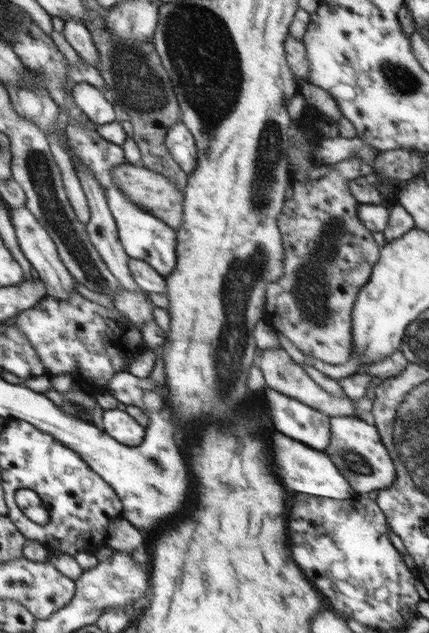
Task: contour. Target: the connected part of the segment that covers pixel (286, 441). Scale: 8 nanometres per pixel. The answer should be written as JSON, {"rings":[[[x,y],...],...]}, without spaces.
{"rings":[[[281,432],[271,434],[271,450],[275,450],[275,474],[279,474],[279,480],[283,482],[283,486],[287,486],[287,490],[335,500],[347,500],[359,496],[354,487],[347,484],[348,479],[339,474],[339,470],[327,458],[327,454],[317,452],[293,438],[287,438]]]}

